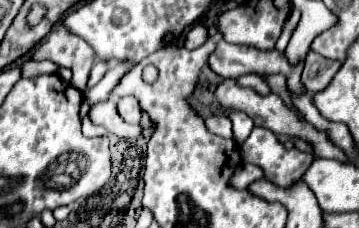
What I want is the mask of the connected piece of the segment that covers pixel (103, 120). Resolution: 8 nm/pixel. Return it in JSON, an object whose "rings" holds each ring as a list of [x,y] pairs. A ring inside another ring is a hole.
{"rings":[[[106,100],[106,102],[100,102],[100,104],[92,106],[92,108],[90,108],[90,120],[92,120],[94,124],[104,126],[110,134],[116,134],[116,136],[120,136],[120,138],[136,140],[136,138],[142,134],[142,128],[140,128],[140,126],[126,124],[126,122],[116,114],[116,110],[112,108],[112,102],[114,102],[114,100]]]}

